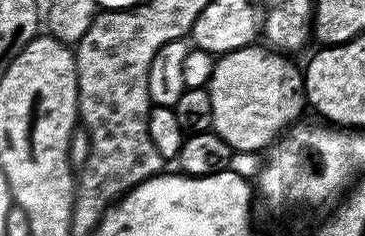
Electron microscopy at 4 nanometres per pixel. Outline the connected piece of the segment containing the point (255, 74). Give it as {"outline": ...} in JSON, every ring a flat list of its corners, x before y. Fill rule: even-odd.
{"outline":[[241,46,215,58,209,89,211,92,211,125,213,134,226,142,232,151,259,150,270,147,290,127,300,121,301,115,291,110,301,102,301,74,295,71,288,55,275,50]]}

